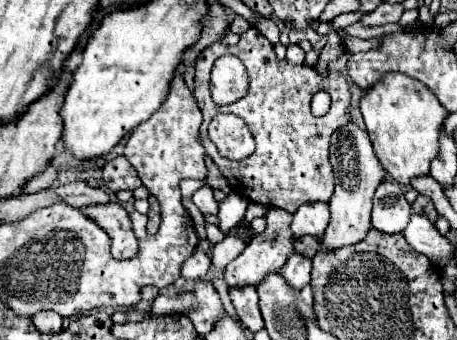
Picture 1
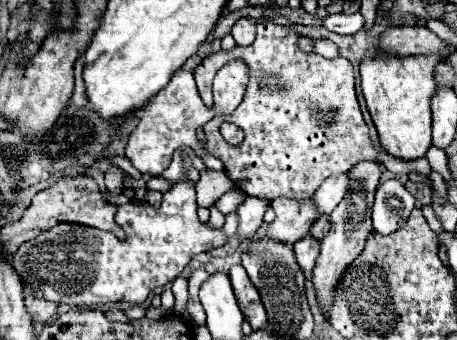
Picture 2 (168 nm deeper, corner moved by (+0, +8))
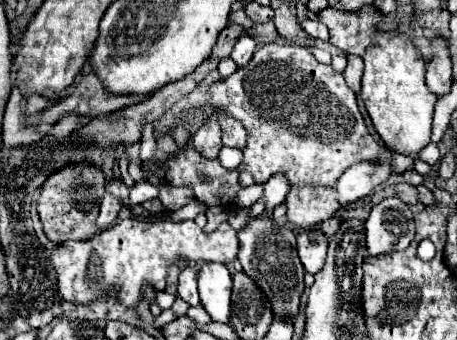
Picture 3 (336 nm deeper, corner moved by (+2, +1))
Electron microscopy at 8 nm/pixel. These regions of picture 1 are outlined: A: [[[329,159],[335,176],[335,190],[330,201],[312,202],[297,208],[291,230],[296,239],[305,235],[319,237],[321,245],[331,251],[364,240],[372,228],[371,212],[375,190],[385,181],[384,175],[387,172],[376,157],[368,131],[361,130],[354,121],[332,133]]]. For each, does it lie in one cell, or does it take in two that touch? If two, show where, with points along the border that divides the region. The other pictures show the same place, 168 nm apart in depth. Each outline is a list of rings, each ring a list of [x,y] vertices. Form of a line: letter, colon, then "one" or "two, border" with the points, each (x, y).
A: two, border (329, 201), (330, 217), (320, 238)

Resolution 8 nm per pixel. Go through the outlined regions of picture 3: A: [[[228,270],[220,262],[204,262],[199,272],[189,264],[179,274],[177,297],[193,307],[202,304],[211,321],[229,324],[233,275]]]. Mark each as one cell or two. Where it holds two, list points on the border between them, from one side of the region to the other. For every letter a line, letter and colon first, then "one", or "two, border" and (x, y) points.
A: two, border (198, 272), (196, 287), (201, 303)

